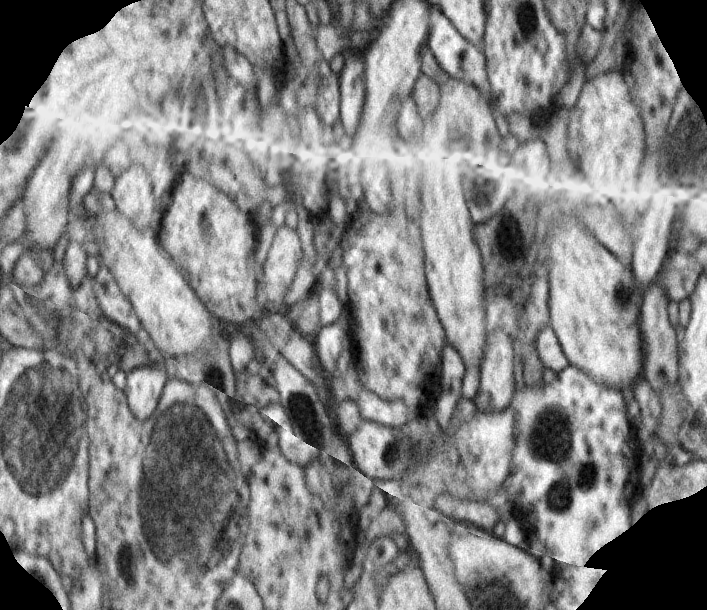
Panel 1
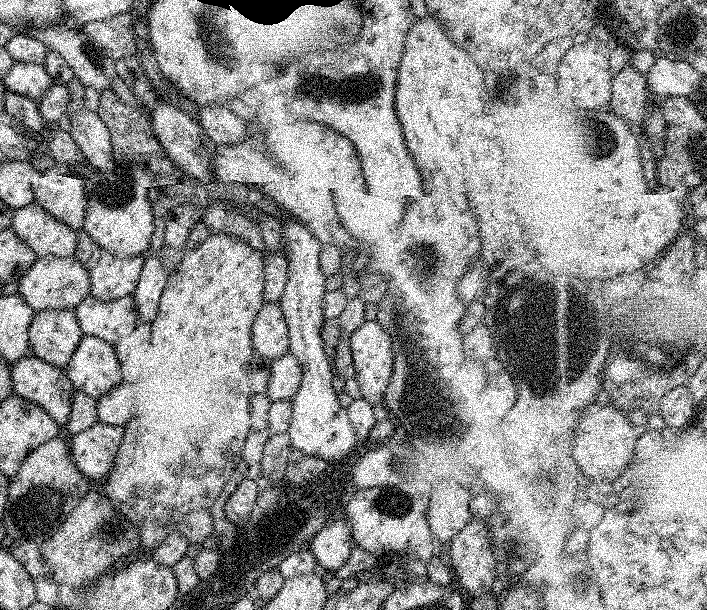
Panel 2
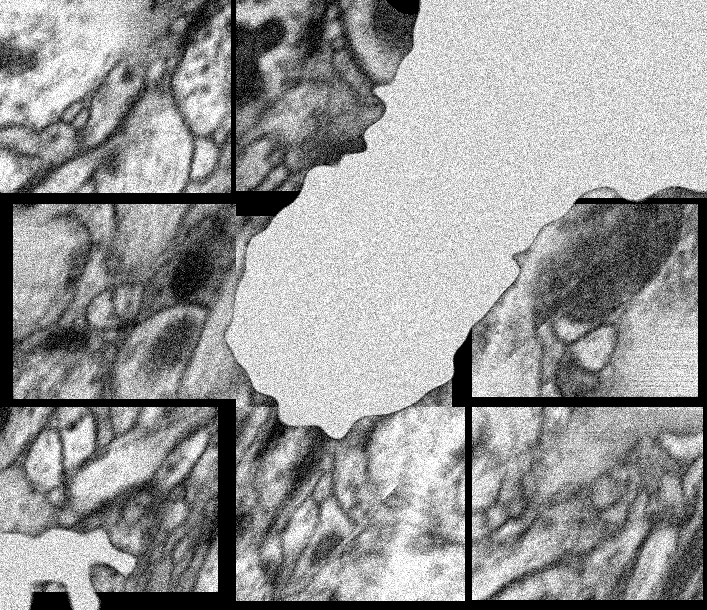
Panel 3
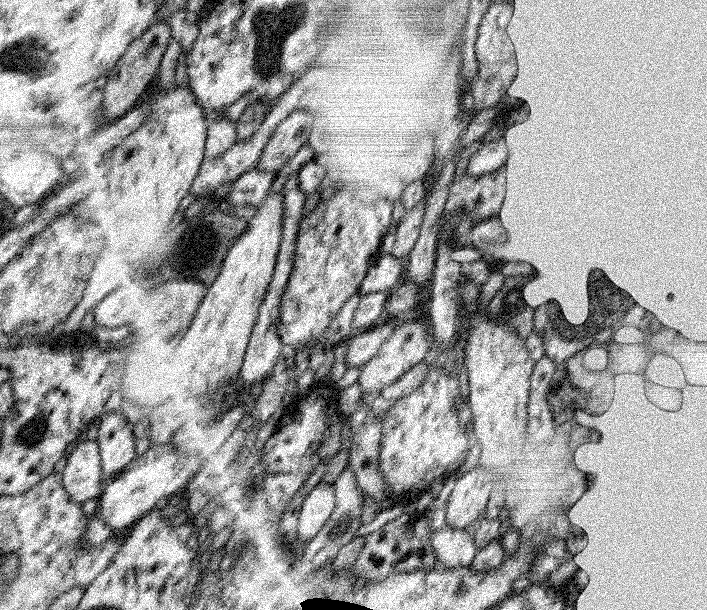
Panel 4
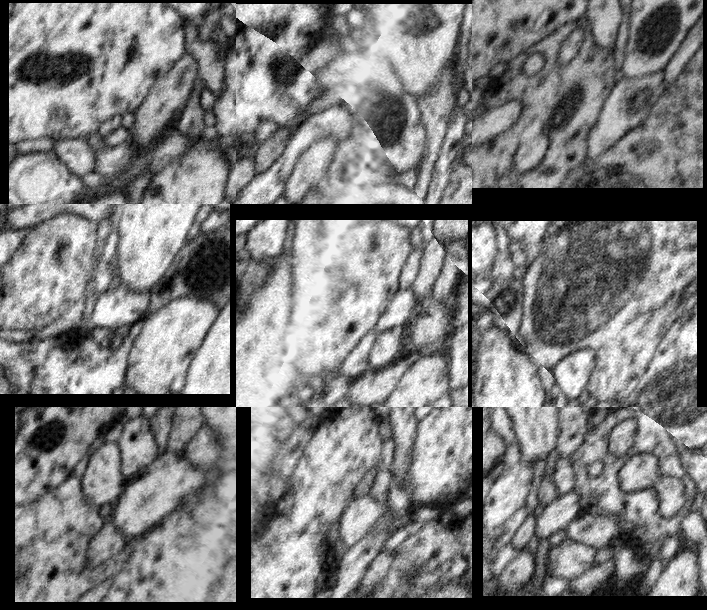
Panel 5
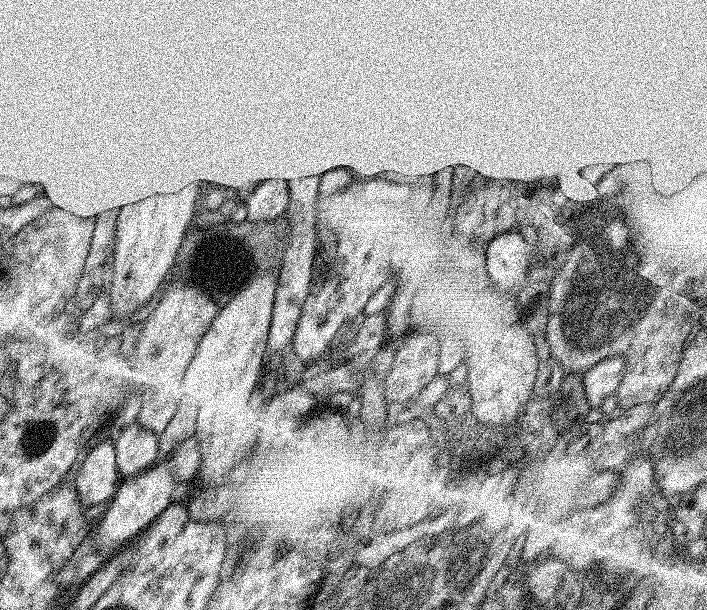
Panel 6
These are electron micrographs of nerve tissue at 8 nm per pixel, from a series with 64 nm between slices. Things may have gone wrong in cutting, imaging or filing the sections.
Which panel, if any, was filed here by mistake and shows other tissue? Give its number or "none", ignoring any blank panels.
2

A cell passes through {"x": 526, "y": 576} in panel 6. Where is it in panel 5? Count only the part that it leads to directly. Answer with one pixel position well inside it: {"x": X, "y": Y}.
{"x": 572, "y": 559}

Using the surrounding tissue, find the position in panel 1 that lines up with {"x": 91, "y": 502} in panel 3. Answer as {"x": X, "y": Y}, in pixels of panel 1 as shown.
{"x": 401, "y": 4}

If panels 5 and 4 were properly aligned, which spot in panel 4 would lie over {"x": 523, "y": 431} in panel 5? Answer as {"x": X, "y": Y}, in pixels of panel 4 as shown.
{"x": 488, "y": 428}

